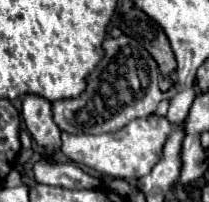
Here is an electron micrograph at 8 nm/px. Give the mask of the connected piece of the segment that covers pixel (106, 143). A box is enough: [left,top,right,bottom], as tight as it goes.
[61,115,171,181]

